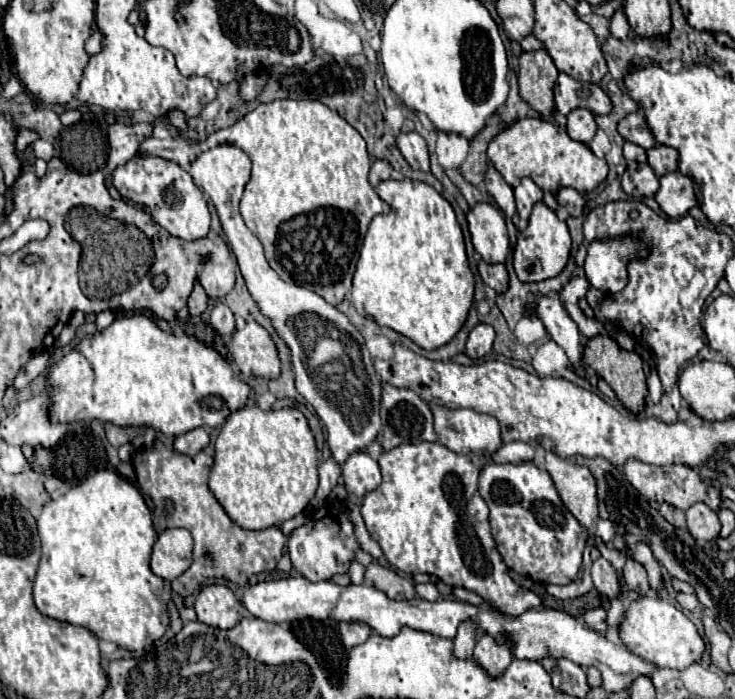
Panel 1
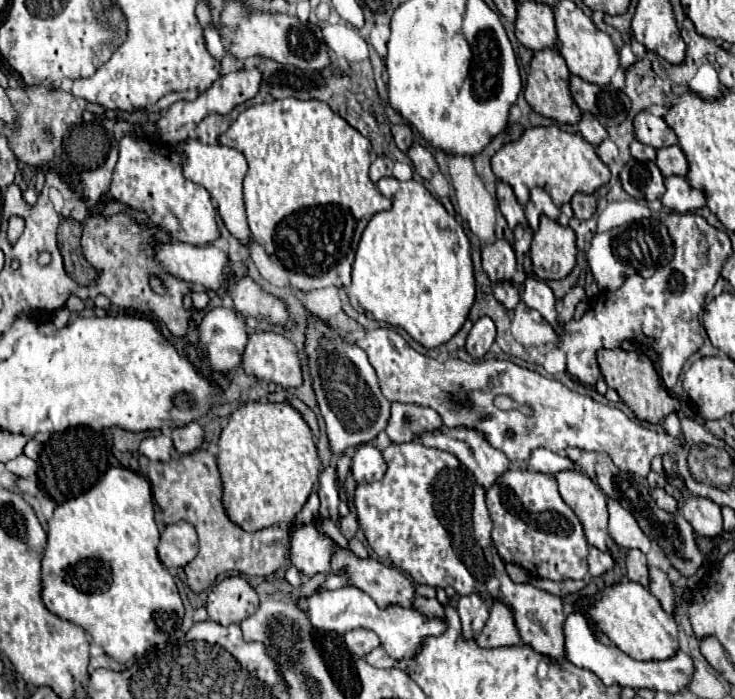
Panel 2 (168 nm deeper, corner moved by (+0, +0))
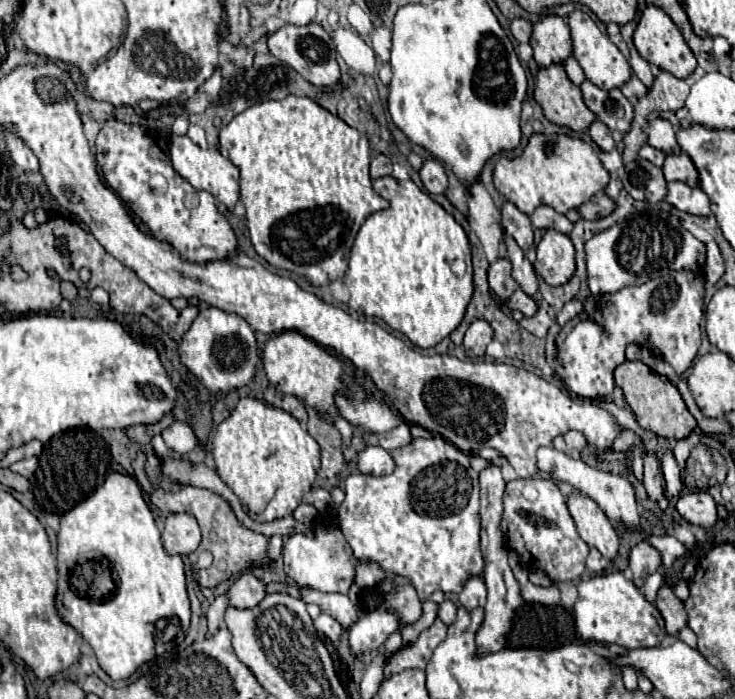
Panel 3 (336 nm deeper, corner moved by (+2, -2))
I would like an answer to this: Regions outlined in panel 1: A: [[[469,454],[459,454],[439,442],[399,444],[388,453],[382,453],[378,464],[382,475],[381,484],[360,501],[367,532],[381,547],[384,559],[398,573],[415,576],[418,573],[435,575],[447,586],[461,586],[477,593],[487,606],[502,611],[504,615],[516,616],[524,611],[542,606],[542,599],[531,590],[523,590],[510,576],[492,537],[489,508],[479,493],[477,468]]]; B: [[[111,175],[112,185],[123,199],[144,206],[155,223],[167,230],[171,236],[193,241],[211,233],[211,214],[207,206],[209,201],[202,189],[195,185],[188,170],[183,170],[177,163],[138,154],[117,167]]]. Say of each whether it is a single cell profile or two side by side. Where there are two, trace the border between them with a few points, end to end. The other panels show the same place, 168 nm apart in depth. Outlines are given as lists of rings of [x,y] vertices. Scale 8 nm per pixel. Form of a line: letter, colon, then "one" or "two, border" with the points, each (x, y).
A: one
B: one

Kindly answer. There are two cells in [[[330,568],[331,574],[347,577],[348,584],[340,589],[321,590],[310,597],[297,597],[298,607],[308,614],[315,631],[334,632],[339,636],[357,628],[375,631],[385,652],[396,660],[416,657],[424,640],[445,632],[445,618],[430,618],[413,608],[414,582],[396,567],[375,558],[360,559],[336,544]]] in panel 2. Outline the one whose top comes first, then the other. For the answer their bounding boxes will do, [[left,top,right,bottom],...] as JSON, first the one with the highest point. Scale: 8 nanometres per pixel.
[[330,544,416,608],[297,584,446,660]]

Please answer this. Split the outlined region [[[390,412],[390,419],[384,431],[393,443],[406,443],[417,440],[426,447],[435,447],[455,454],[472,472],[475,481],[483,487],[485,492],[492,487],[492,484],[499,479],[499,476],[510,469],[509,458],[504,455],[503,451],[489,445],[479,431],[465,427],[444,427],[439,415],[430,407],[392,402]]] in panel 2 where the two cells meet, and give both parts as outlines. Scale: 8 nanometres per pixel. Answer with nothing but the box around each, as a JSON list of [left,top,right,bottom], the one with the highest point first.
[[384,402,443,443],[417,426,510,492]]

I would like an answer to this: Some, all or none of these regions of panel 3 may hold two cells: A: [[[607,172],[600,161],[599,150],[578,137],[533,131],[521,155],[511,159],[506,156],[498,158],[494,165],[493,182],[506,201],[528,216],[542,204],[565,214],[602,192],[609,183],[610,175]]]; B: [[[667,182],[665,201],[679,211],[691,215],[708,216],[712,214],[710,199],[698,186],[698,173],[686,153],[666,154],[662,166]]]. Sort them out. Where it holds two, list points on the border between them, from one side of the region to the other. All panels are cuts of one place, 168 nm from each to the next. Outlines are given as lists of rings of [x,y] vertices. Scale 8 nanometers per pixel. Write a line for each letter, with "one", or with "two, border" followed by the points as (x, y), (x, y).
A: one
B: two, border (667, 182), (670, 180), (680, 180), (690, 186), (698, 186)

